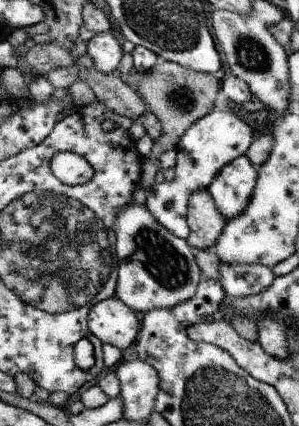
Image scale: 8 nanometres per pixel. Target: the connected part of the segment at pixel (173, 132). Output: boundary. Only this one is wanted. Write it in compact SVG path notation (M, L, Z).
M158 58L156 66L148 73L131 72L123 78L135 90L137 95L143 97L148 112L153 112L161 123L161 137L155 142L159 151L175 148L180 139L196 122L204 118L215 105L215 97L219 93L219 81L209 73L197 73L192 68L168 59Z

